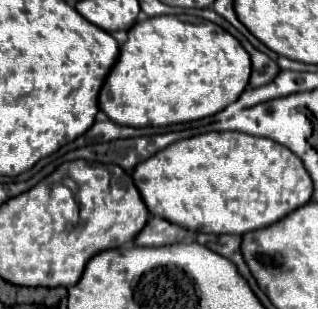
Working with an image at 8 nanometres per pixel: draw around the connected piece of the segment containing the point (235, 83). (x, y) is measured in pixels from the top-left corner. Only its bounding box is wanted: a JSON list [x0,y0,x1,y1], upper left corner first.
[99,16,249,126]

